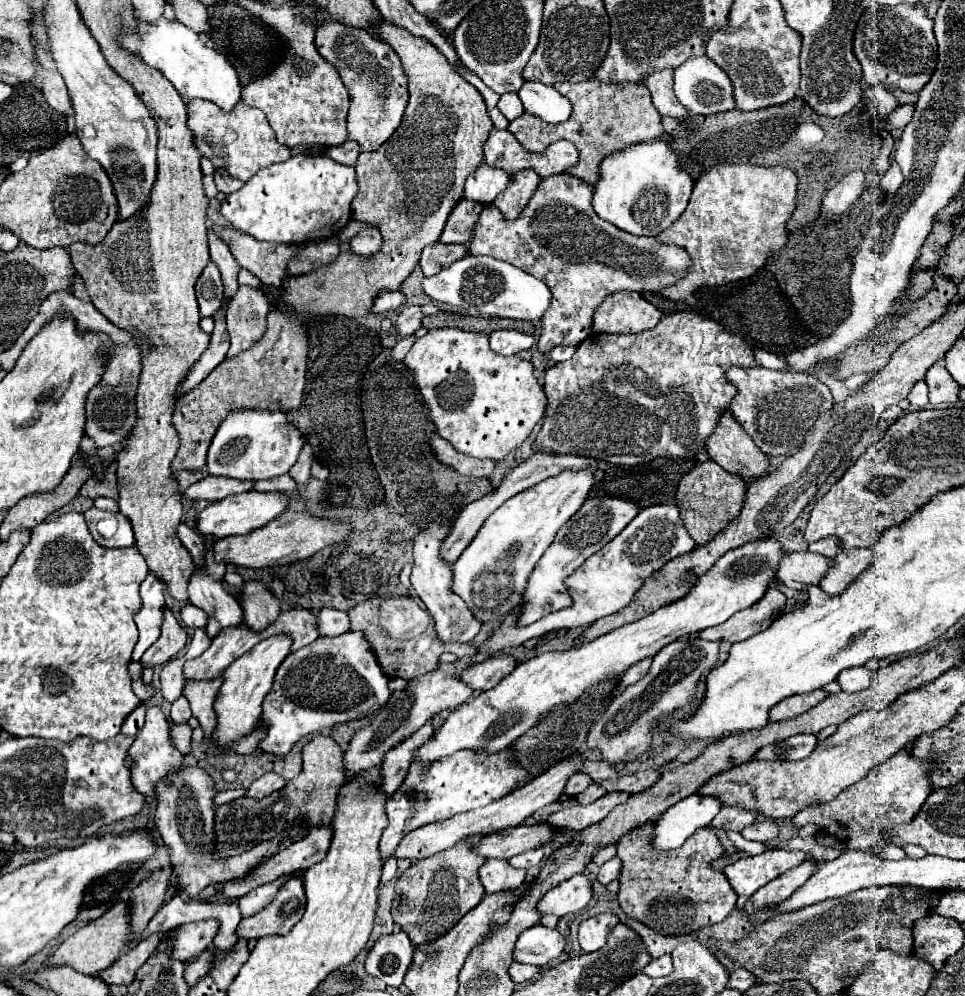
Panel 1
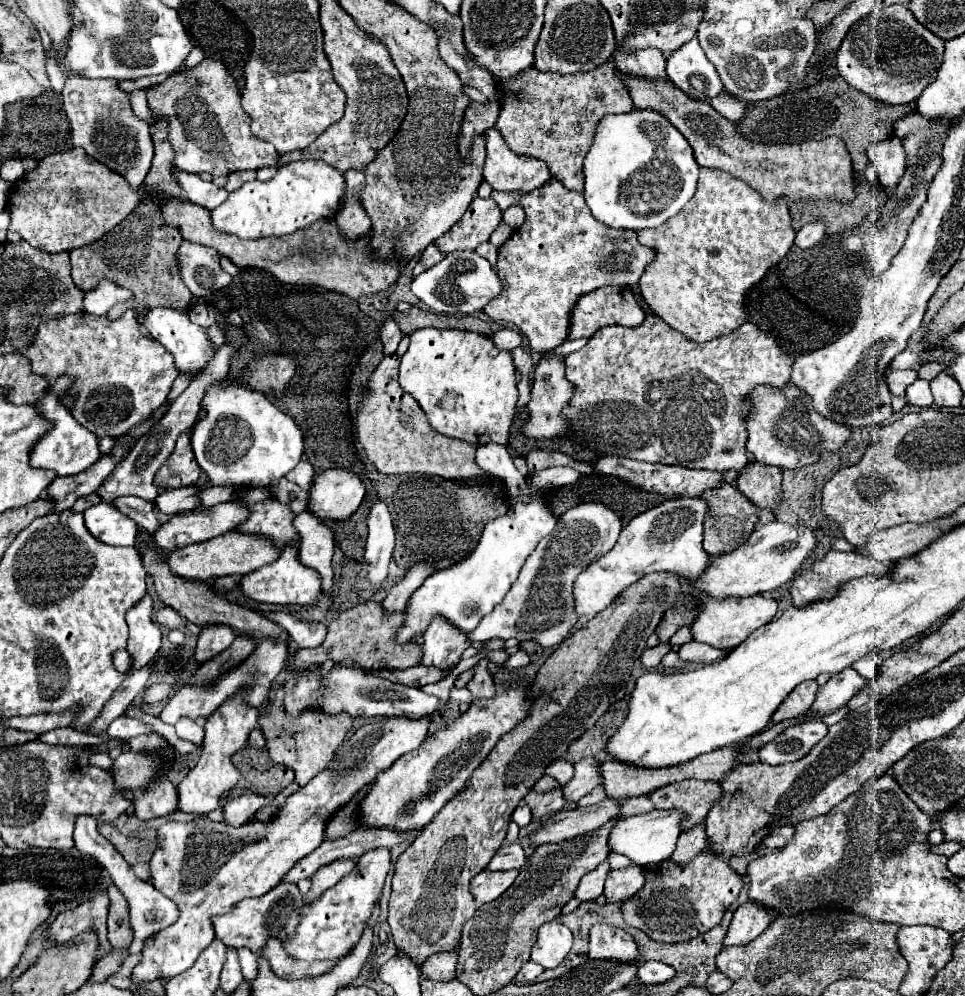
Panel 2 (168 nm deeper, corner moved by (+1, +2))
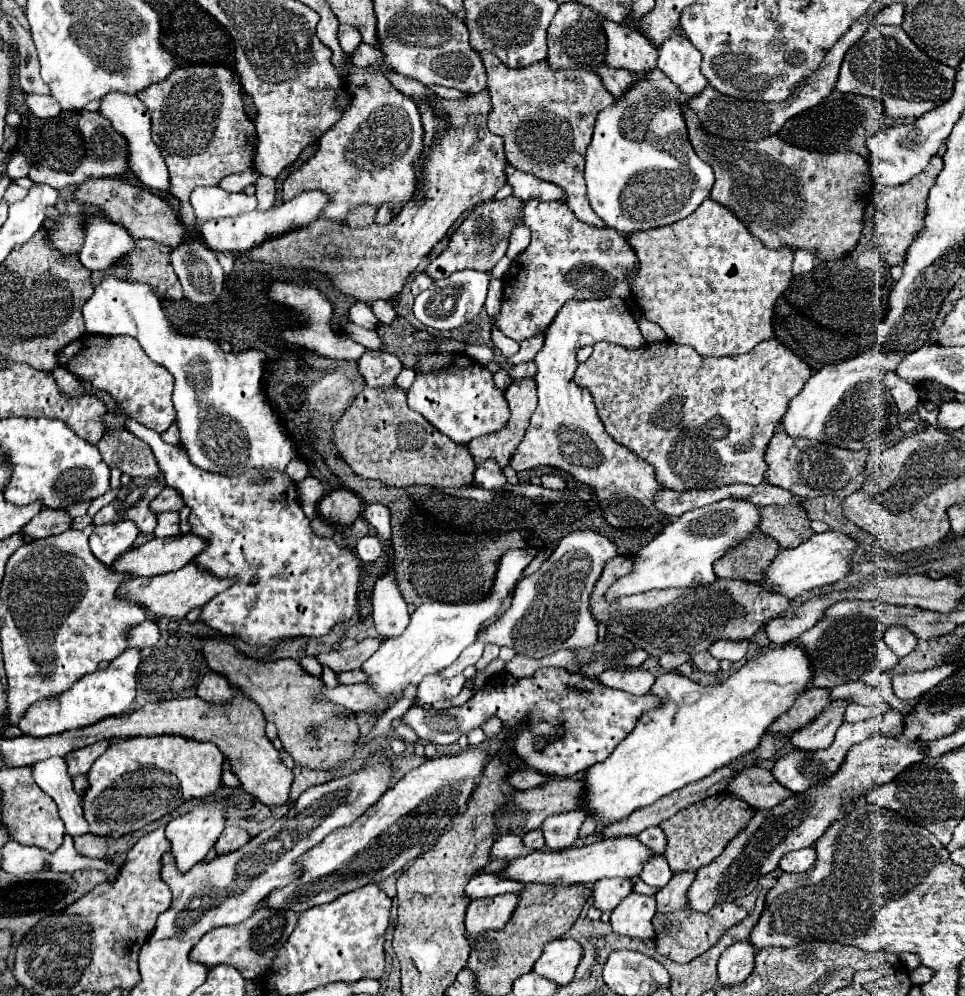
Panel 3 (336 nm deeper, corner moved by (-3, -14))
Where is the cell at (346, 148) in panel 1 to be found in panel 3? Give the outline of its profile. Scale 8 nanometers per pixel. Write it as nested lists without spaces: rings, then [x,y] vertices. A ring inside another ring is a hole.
[[[367,204],[365,206],[361,206],[361,208],[355,208],[349,216],[347,216],[347,224],[351,226],[351,228],[359,228],[359,226],[367,226],[367,224],[371,224],[373,220],[375,220],[375,208],[369,208]]]

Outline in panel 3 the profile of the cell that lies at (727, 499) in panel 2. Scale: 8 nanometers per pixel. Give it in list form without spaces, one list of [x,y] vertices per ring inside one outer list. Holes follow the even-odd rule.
[[[757,532],[753,540],[747,540],[741,548],[727,552],[727,556],[719,560],[715,566],[715,576],[761,582],[767,566],[777,558],[777,550],[779,544],[773,538]]]

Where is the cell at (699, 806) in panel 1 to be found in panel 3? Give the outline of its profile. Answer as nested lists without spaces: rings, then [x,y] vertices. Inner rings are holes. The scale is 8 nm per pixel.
[[[635,836],[623,838],[607,838],[581,848],[567,848],[565,852],[531,852],[527,856],[517,856],[509,860],[509,864],[497,874],[507,880],[515,880],[521,884],[555,884],[555,886],[571,886],[571,884],[595,884],[603,876],[619,876],[619,878],[635,878],[641,874],[641,864],[645,864],[645,856],[653,856]]]

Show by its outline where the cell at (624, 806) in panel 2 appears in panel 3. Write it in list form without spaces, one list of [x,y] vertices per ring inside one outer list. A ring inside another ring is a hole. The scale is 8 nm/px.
[[[653,826],[653,828],[647,828],[645,832],[641,832],[641,842],[653,850],[655,854],[663,854],[665,852],[665,846],[667,846],[667,840],[665,840],[665,834],[659,826]]]

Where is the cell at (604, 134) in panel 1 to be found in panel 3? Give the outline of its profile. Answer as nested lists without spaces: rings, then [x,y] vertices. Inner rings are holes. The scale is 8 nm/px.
[[[479,52],[483,58],[483,64],[487,68],[487,88],[491,94],[493,108],[487,116],[489,130],[493,134],[499,134],[505,140],[505,156],[511,166],[515,166],[521,172],[529,172],[545,182],[559,184],[567,192],[567,206],[573,210],[573,214],[591,226],[603,228],[605,222],[599,220],[599,216],[591,210],[587,202],[587,192],[585,192],[585,178],[583,178],[583,166],[585,166],[585,150],[589,146],[591,134],[593,134],[593,120],[595,116],[613,104],[613,96],[605,90],[601,84],[601,78],[595,72],[589,70],[553,70],[547,60],[535,62],[531,66],[523,68],[507,68],[493,52]]]

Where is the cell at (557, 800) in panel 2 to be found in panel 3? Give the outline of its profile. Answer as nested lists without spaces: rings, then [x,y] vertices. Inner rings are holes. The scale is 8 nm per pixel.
[[[533,830],[533,832],[527,832],[523,836],[523,844],[533,848],[533,850],[541,850],[545,846],[545,840],[541,840],[541,830]]]

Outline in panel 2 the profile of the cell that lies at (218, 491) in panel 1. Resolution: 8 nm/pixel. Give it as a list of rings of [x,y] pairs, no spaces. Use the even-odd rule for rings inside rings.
[[[199,484],[193,486],[183,486],[183,488],[173,488],[167,492],[161,492],[155,498],[155,506],[163,512],[163,514],[179,514],[179,512],[189,512],[201,506],[199,502],[199,492],[203,488],[199,488]]]

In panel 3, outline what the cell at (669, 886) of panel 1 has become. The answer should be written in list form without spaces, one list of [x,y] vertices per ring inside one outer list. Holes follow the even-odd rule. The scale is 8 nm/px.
[[[721,904],[721,908],[715,908],[709,916],[697,916],[697,912],[689,912],[689,906],[685,906],[681,912],[671,914],[655,914],[653,926],[655,926],[655,948],[659,954],[667,956],[673,962],[687,964],[693,958],[707,952],[711,946],[717,944],[717,940],[723,936],[725,930],[735,926],[747,916],[745,908],[739,908],[737,904]]]

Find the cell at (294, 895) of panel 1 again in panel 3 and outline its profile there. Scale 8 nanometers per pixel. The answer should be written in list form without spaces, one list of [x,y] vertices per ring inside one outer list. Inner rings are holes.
[[[259,908],[253,912],[253,916],[249,916],[247,920],[239,924],[219,926],[213,932],[207,932],[199,940],[199,944],[193,948],[189,958],[207,968],[227,964],[237,968],[247,980],[249,978],[255,980],[265,972],[265,968],[269,966],[269,960],[273,960],[273,956],[277,954],[277,948],[281,948],[281,944],[293,932],[293,924],[297,924],[297,916],[299,914],[295,912],[273,912],[269,908]]]

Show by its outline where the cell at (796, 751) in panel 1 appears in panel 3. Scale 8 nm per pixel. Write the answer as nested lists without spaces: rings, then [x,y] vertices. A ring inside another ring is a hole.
[[[863,720],[863,722],[855,722],[855,724],[841,724],[837,734],[835,734],[833,744],[827,750],[821,750],[821,752],[789,752],[789,754],[781,756],[775,762],[773,776],[785,788],[791,788],[793,792],[805,792],[809,788],[815,788],[815,786],[819,786],[823,780],[827,780],[829,776],[833,776],[839,770],[839,766],[843,764],[845,754],[849,752],[851,746],[863,742],[865,738],[869,738],[869,736],[873,736],[877,732],[879,732],[879,720]]]

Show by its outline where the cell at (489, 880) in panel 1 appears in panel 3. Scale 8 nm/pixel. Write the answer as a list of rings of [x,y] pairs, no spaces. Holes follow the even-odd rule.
[[[499,894],[485,900],[473,900],[465,914],[465,928],[467,928],[465,936],[473,940],[481,932],[503,930],[517,902],[519,902],[517,894]]]

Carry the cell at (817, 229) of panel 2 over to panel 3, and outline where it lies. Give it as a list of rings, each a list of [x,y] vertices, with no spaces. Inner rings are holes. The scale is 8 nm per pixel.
[[[795,250],[795,260],[793,260],[793,274],[807,274],[815,268],[815,256],[805,250]]]

